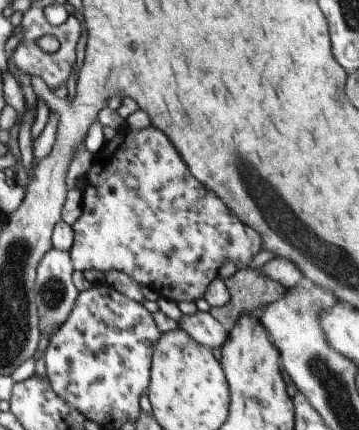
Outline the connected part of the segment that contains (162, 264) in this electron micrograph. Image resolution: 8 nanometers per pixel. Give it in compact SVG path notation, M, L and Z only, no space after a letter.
M123 124L118 133L92 156L91 168L85 174L87 187L82 192L83 213L72 225L74 231L74 242L70 249L71 263L75 270L83 272L87 269L99 269L104 274L107 271L123 271L134 279L138 284L147 285L157 292L159 297L169 299L169 301L194 301L203 298L207 288L218 278L219 268L225 261L233 262L237 270L249 268L249 265L255 255L263 250L263 239L259 233L255 233L249 225L245 225L235 213L211 191L205 189L193 175L190 169L185 165L183 157L179 155L175 145L159 131L155 125L149 125L147 129L133 131L128 124Z

